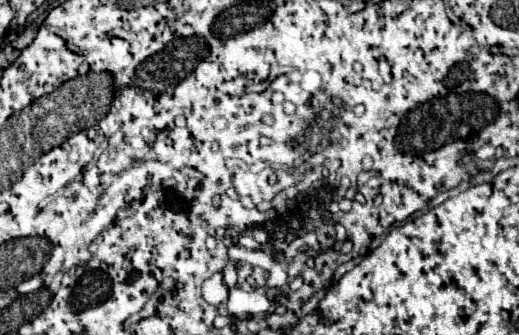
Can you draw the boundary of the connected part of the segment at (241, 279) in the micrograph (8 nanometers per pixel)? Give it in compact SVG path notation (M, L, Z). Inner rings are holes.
M239 261L237 263L237 278L238 283L237 287L241 289L255 289L255 287L251 286L247 281L247 278L253 277L253 270L260 270L253 267L251 264L246 263L244 261Z

